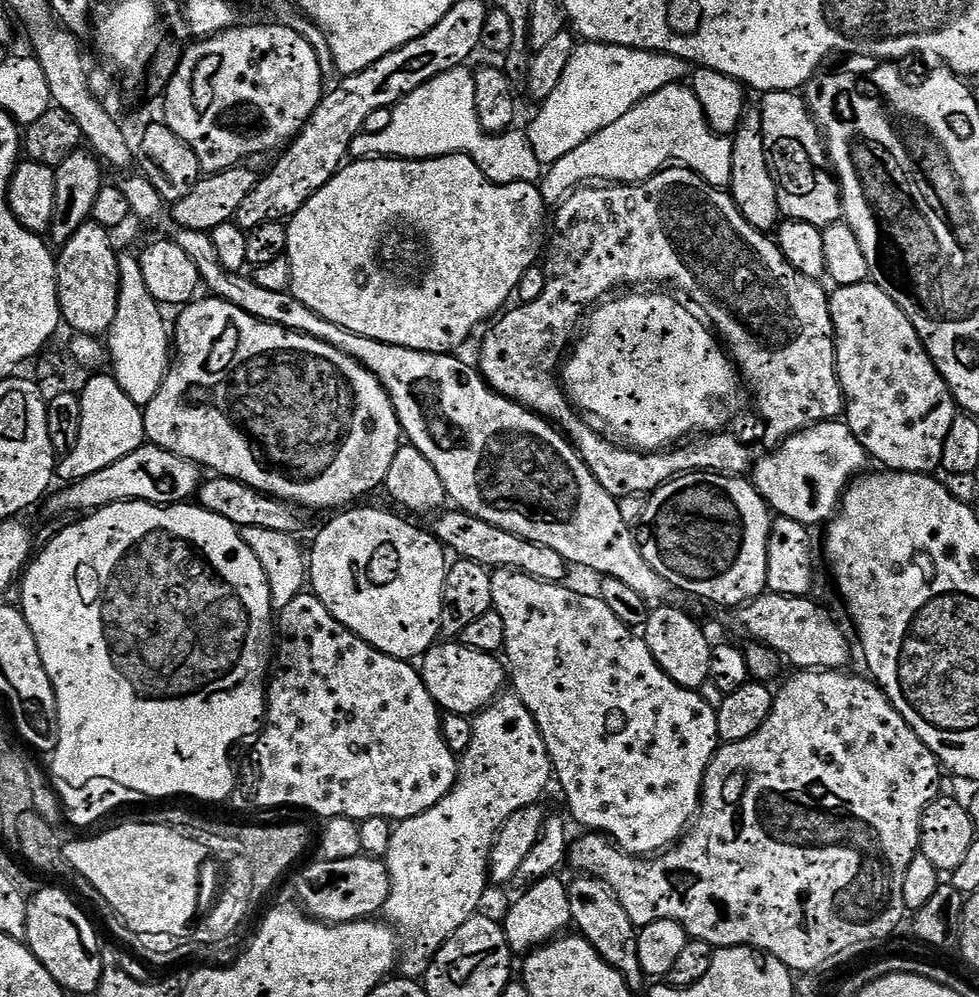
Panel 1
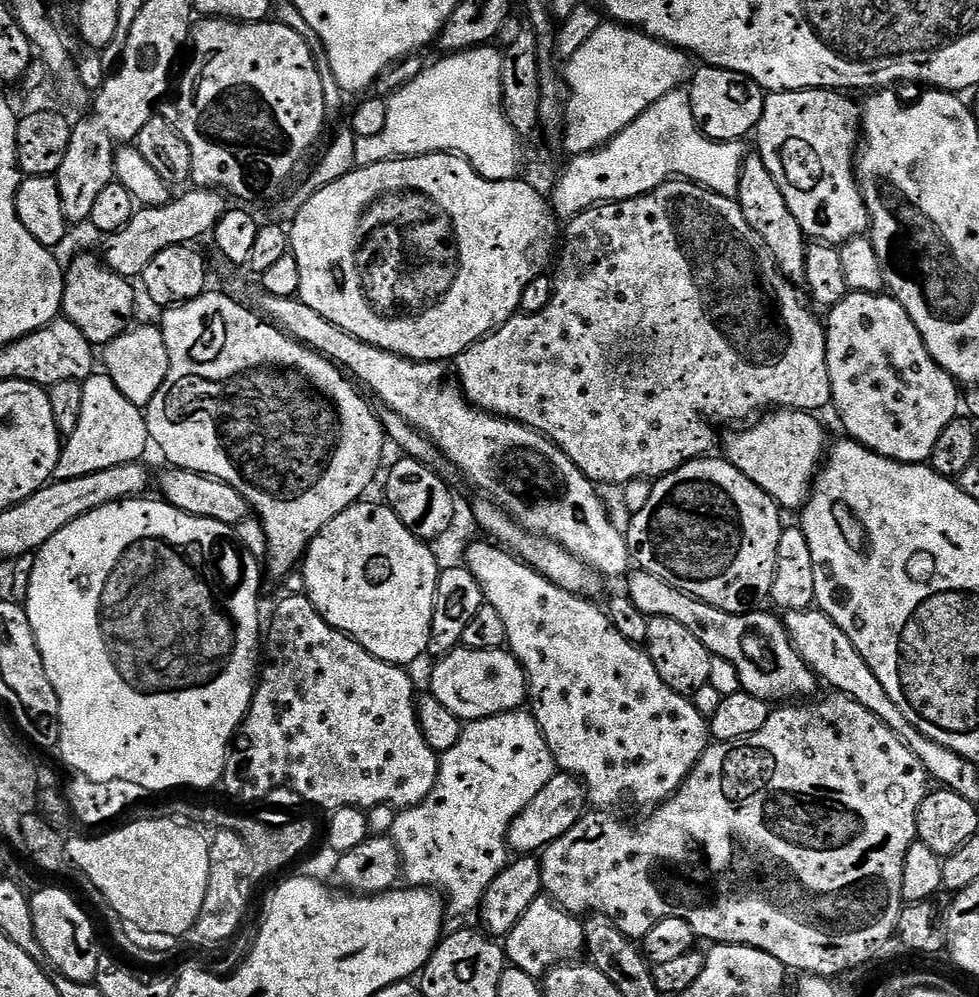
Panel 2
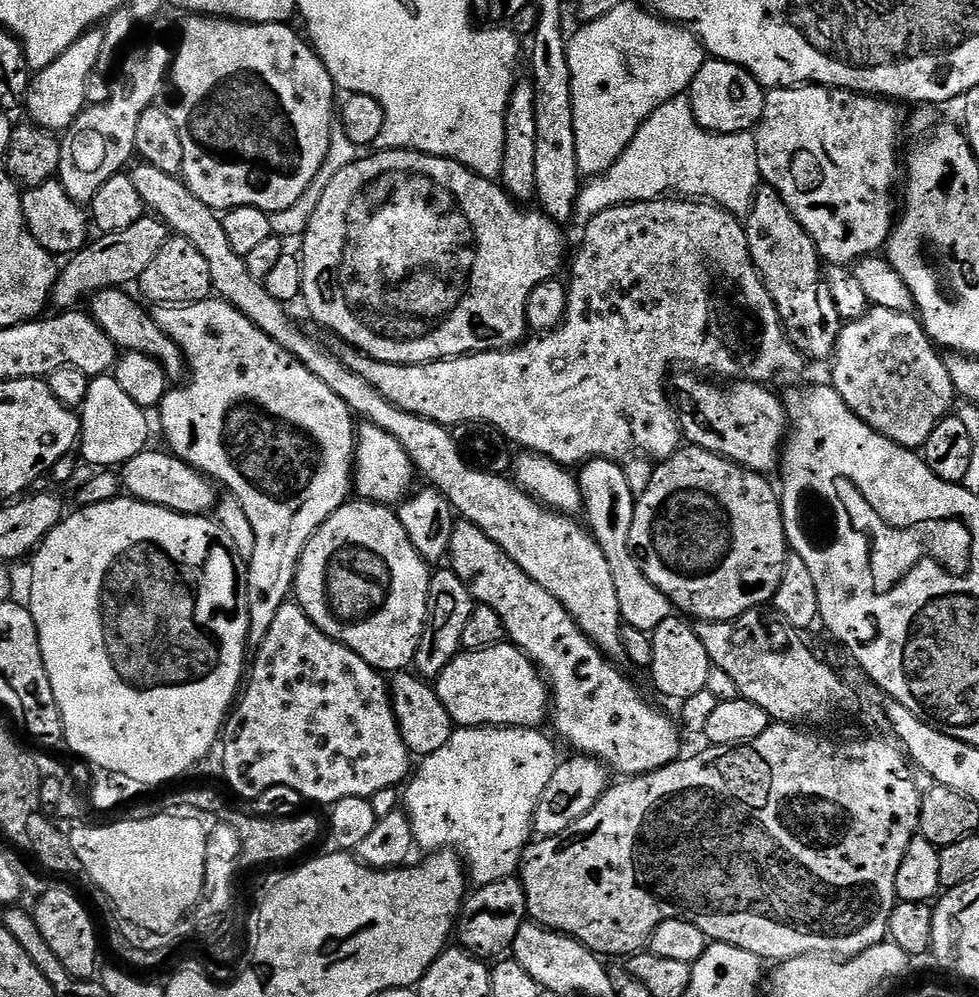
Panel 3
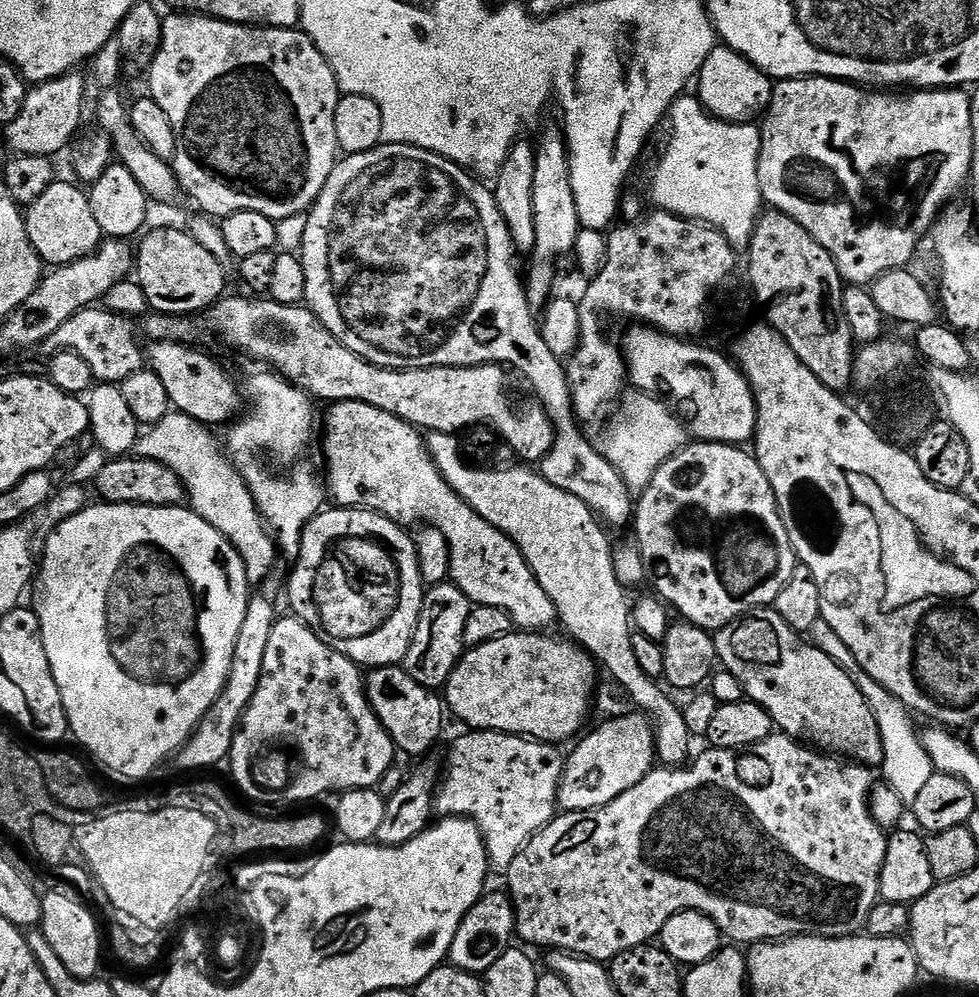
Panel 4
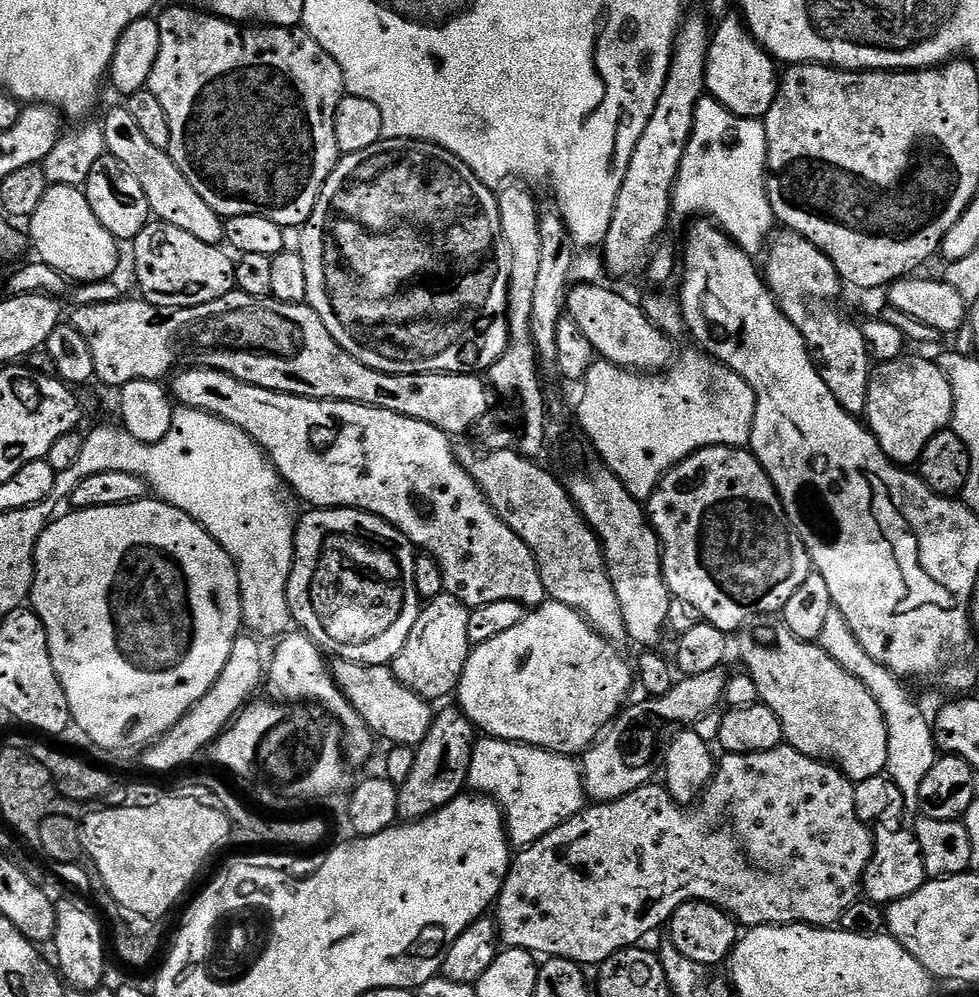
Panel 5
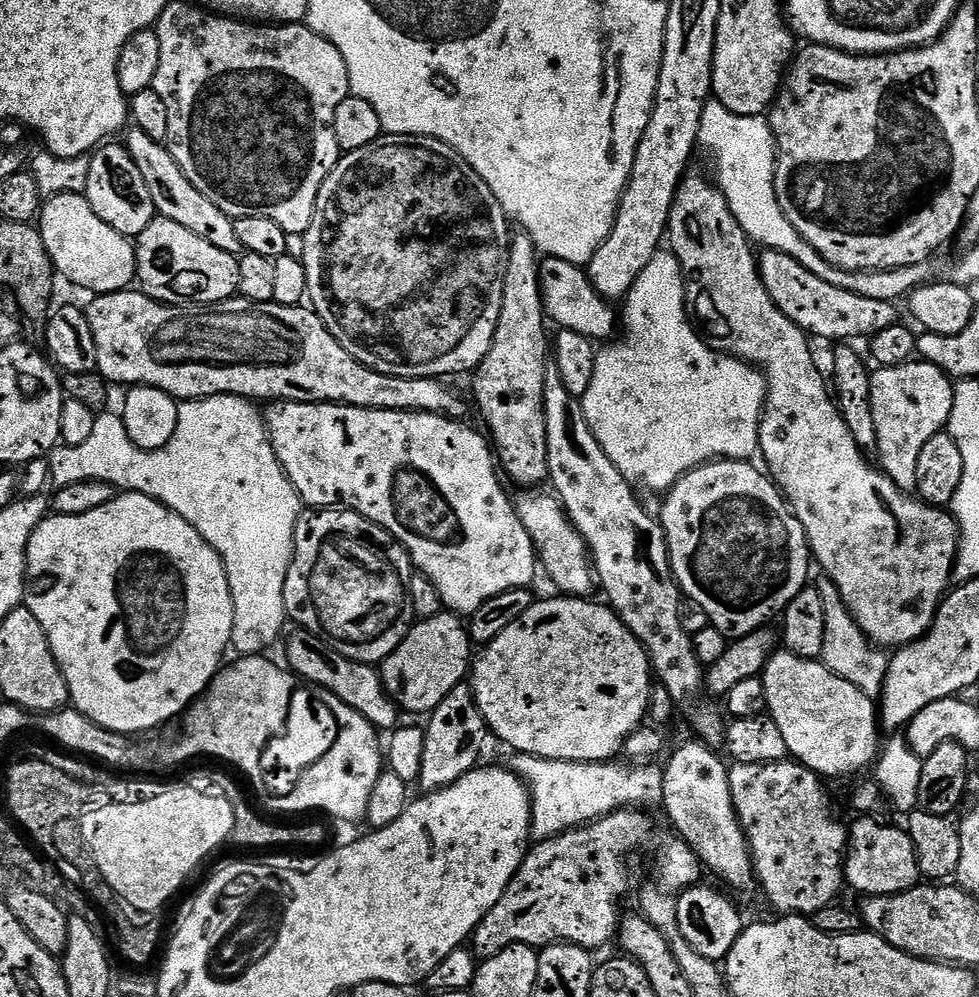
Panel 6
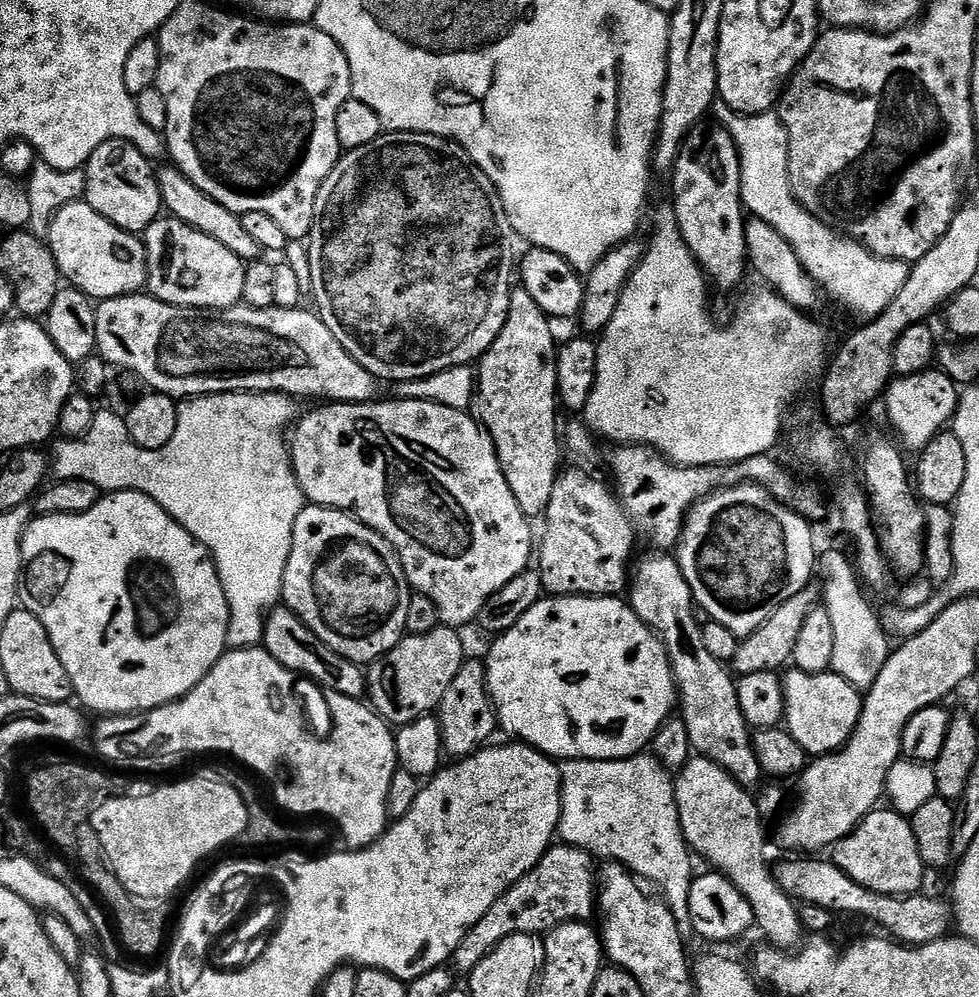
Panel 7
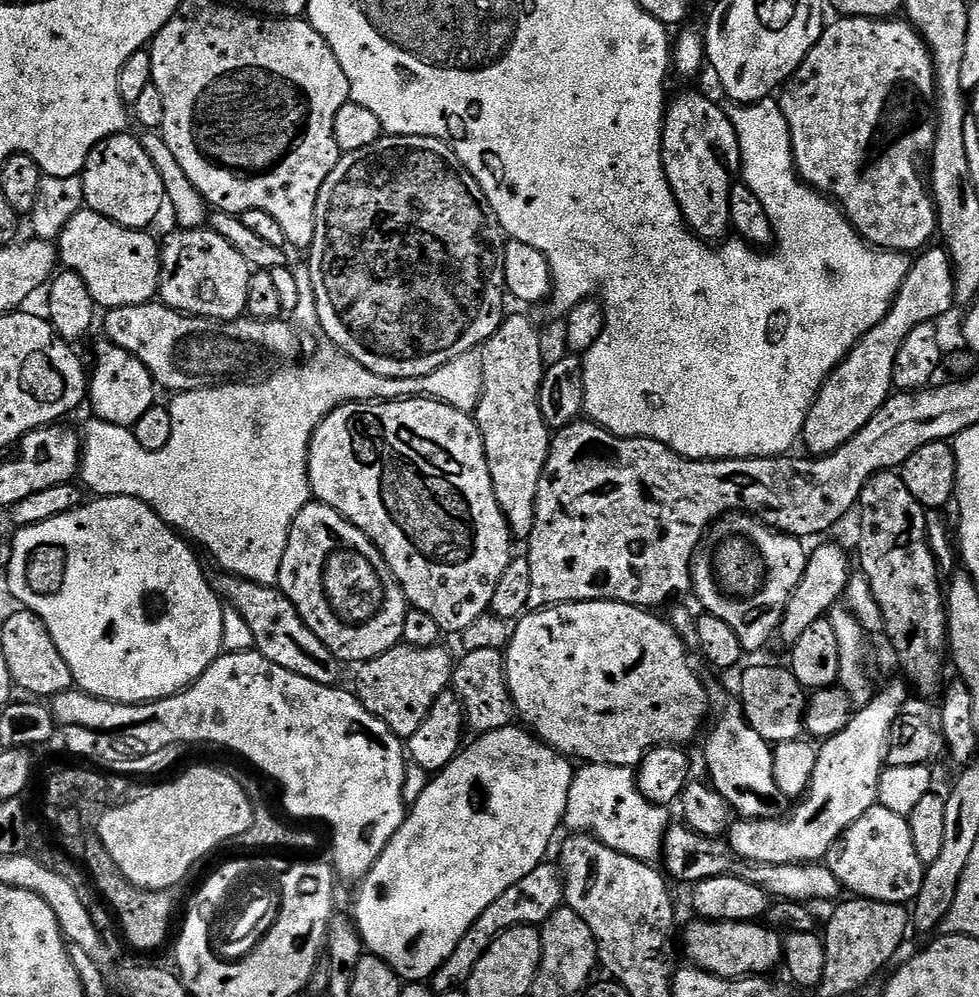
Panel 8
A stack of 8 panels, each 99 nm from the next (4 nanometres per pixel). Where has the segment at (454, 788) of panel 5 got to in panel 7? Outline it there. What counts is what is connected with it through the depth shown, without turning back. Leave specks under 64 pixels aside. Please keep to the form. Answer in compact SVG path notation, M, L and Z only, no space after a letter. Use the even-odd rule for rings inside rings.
M472 658L465 659L464 665L458 670L458 674L454 674L454 682L450 682L450 686L442 698L438 709L438 719L440 722L442 742L444 743L444 751L449 757L463 758L473 756L475 752L480 751L481 748L485 747L493 739L491 736L495 732L498 732L496 708L492 704L491 698L488 697L488 679L484 670L485 665L481 661L479 664L478 661L472 660Z

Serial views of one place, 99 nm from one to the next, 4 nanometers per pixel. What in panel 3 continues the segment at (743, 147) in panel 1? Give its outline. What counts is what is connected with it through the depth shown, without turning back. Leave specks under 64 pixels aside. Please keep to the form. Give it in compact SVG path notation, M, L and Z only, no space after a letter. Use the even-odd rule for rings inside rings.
M767 186L757 188L752 209L746 217L746 227L750 254L770 298L774 298L774 306L793 346L809 361L827 361L838 342L842 321L830 298L825 269L820 269L821 254L810 234L806 234L804 227L793 218L790 206L782 202L778 190Z

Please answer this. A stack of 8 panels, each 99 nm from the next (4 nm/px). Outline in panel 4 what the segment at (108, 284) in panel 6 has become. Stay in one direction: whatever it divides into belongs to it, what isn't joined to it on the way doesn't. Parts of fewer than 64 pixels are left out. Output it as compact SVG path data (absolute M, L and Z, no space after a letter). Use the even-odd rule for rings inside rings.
M52 184L50 190L38 198L38 202L29 204L26 208L28 237L41 261L48 266L69 264L91 256L102 243L100 227L98 222L94 222L94 210L90 210L88 192L83 187L72 184Z

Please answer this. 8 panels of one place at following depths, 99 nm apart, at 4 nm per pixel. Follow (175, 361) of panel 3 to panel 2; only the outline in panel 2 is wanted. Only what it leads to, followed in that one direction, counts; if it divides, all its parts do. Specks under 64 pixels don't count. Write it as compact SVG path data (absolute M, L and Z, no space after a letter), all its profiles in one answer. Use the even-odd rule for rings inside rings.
M82 254L65 269L63 315L65 319L74 322L94 346L109 344L124 333L126 326L133 323L136 292L132 289L132 284L129 277L113 272L97 255Z

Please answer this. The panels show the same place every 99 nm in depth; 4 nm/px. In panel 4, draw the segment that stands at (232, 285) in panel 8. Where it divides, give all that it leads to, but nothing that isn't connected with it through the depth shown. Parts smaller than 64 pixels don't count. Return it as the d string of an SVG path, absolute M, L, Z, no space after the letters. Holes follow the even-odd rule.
M156 228L153 232L143 233L144 241L140 244L140 252L134 256L134 276L140 284L151 311L165 316L187 317L188 312L200 312L212 307L225 295L224 267L225 265L210 250L198 246L198 242L187 231L179 232L176 228Z

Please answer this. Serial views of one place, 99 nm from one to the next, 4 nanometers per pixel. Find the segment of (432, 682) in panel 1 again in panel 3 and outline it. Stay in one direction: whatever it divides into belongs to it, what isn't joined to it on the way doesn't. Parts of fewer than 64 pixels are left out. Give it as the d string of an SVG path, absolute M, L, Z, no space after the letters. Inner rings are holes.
M511 642L461 651L448 663L446 670L435 677L434 687L453 725L462 728L540 728L543 720L547 721L550 716L550 688L545 677L527 652Z

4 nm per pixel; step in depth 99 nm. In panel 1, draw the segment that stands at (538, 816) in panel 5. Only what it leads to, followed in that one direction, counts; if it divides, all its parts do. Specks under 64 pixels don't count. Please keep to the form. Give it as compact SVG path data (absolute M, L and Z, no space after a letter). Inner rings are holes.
M501 694L497 696L483 712L476 713L472 720L470 746L459 757L456 784L450 790L450 794L446 794L446 798L442 798L442 802L430 806L430 810L426 810L414 818L401 820L392 829L390 850L386 857L388 873L390 874L390 898L386 902L382 916L383 919L395 929L399 939L402 941L402 955L398 960L398 972L401 977L414 981L419 981L423 978L423 976L428 973L428 967L432 959L436 956L437 950L452 937L454 930L458 930L458 926L462 926L462 922L466 922L471 916L475 916L481 911L480 903L484 900L484 891L490 888L488 863L490 862L490 854L492 853L492 847L496 841L498 830L506 822L506 818L510 818L510 814L518 814L518 810L522 810L531 804L540 804L542 800L540 795L547 790L548 783L553 783L553 780L552 759L548 757L546 742L542 738L542 734L534 722L530 710L526 710L526 706L515 694Z

